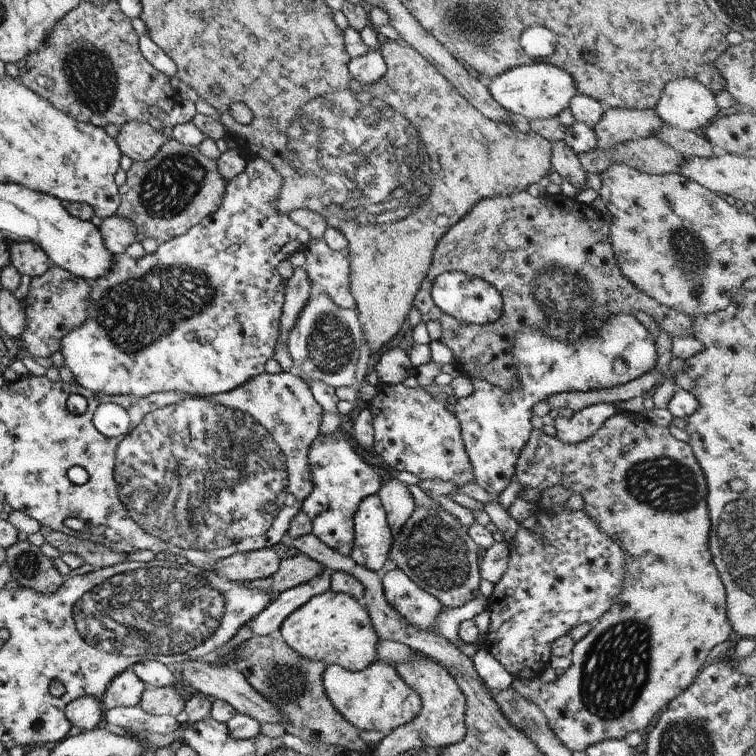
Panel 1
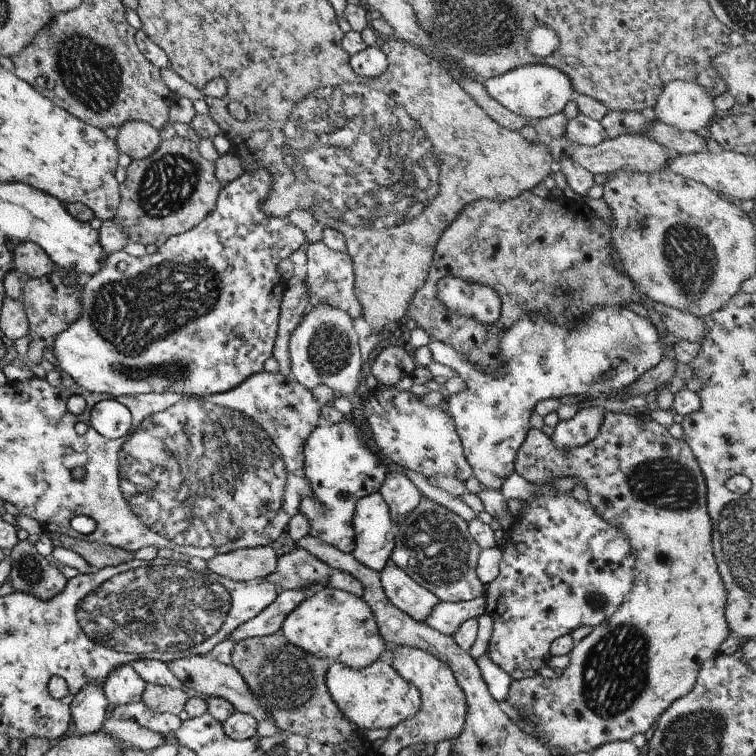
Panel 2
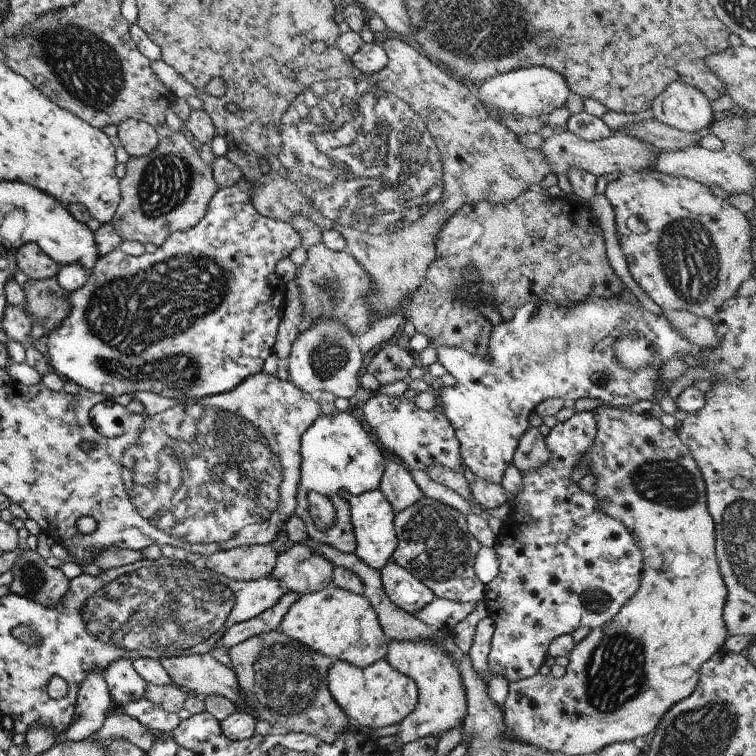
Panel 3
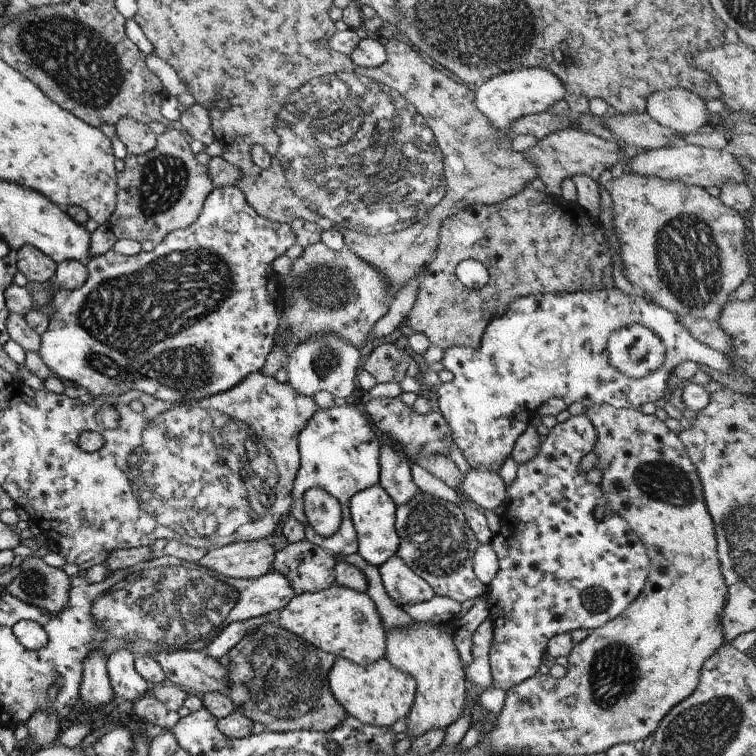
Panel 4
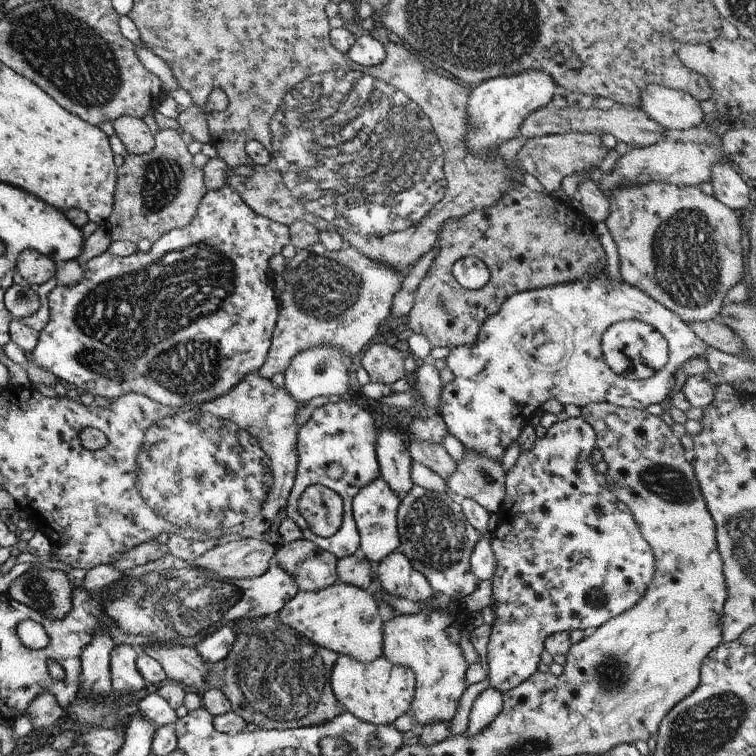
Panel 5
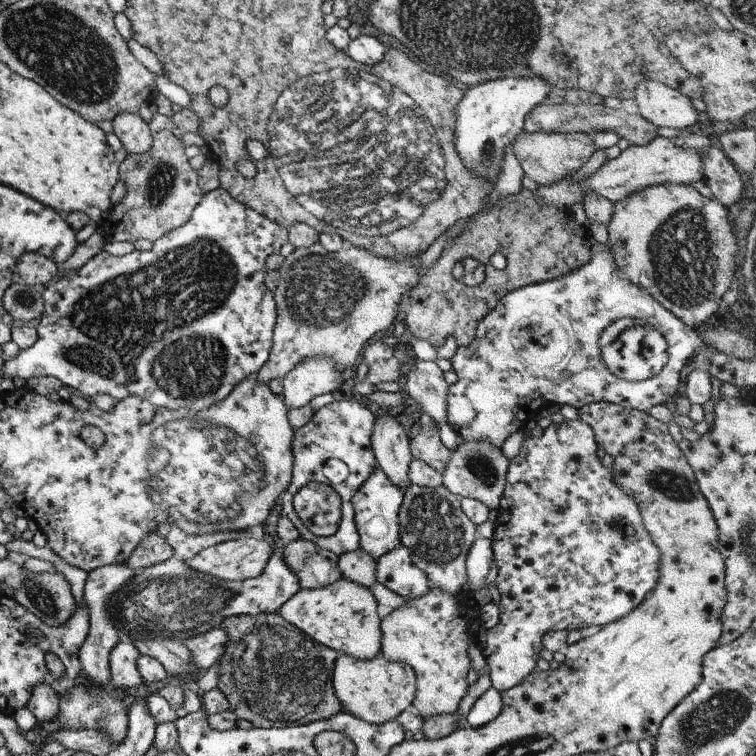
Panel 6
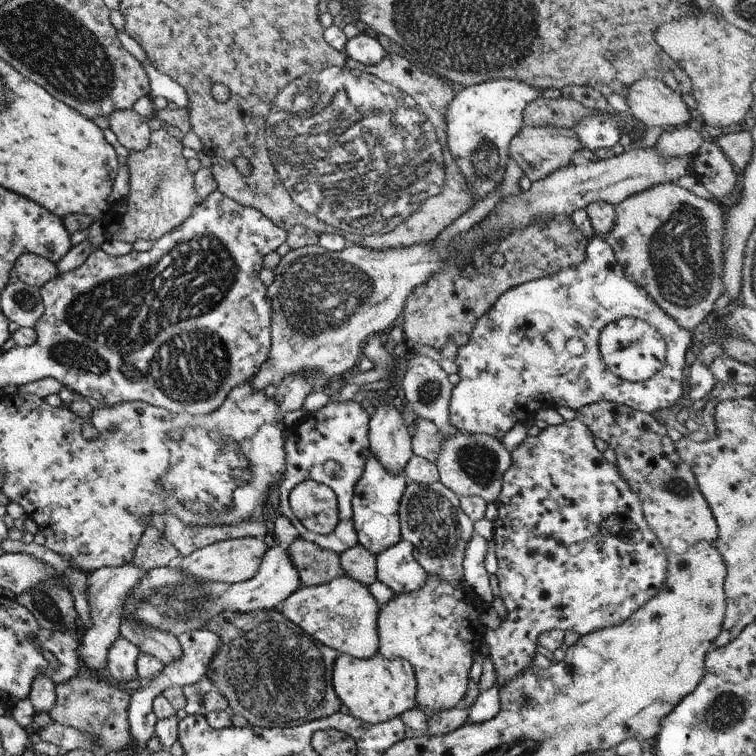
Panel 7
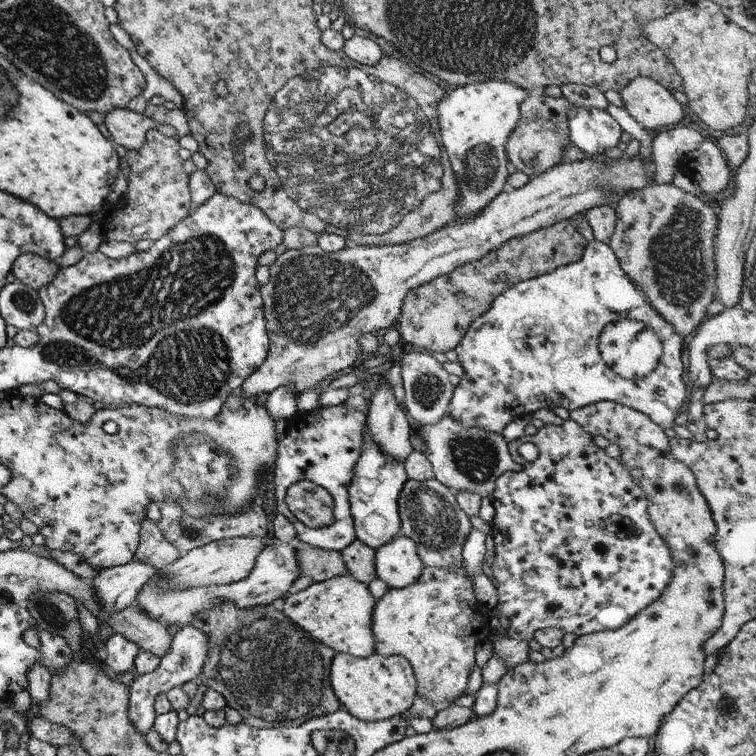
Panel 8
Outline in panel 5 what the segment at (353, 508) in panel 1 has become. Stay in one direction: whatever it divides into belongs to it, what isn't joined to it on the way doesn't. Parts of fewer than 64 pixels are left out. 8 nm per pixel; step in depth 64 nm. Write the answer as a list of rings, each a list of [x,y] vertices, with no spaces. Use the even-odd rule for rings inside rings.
[[[349,398],[346,402],[339,399],[335,403],[326,403],[312,410],[308,420],[302,424],[296,434],[297,468],[295,478],[292,482],[285,514],[289,520],[297,524],[301,530],[302,539],[311,541],[317,548],[330,552],[338,560],[344,556],[358,554],[359,535],[352,517],[351,499],[360,488],[367,486],[371,480],[378,477],[378,464],[375,456],[375,438],[377,438],[377,427],[375,426],[375,415],[367,409],[364,410],[354,404]],[[329,464],[339,464],[344,470],[341,478],[335,480],[325,474],[325,468]],[[312,484],[320,484],[333,490],[342,500],[342,521],[335,534],[328,537],[318,537],[306,526],[305,520],[297,512],[298,496]]]

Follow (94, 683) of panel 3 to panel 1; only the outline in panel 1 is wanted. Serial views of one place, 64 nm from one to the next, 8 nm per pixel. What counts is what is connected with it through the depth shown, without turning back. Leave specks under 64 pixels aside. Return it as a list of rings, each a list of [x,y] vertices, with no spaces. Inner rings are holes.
[[[79,696],[68,702],[63,708],[63,714],[71,726],[81,731],[90,731],[103,723],[102,702],[93,696]]]

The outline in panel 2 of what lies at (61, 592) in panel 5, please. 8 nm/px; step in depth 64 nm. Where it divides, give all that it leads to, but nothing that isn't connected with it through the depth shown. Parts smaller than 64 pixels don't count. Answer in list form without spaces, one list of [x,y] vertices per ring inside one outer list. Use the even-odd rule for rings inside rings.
[[[26,539],[18,541],[6,553],[11,562],[8,580],[14,591],[29,592],[39,600],[49,600],[63,590],[66,582],[63,574]]]

